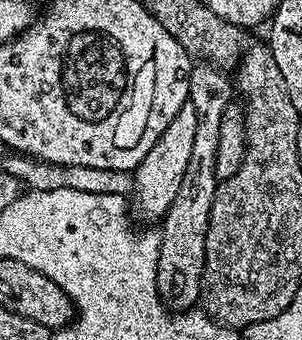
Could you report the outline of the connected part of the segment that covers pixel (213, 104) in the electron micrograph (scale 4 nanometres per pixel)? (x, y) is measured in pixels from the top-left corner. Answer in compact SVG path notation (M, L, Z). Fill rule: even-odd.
M207 61L195 64L188 82L188 102L194 105L198 125L194 132L194 146L190 161L186 161L186 173L182 173L182 185L170 201L170 209L159 224L160 248L156 266L156 284L164 306L173 313L191 311L199 304L204 281L206 261L206 233L210 225L210 209L214 209L216 192L216 158L218 136L222 125L222 113L234 103L234 83L220 71L219 66ZM233 95L233 99L232 99Z

